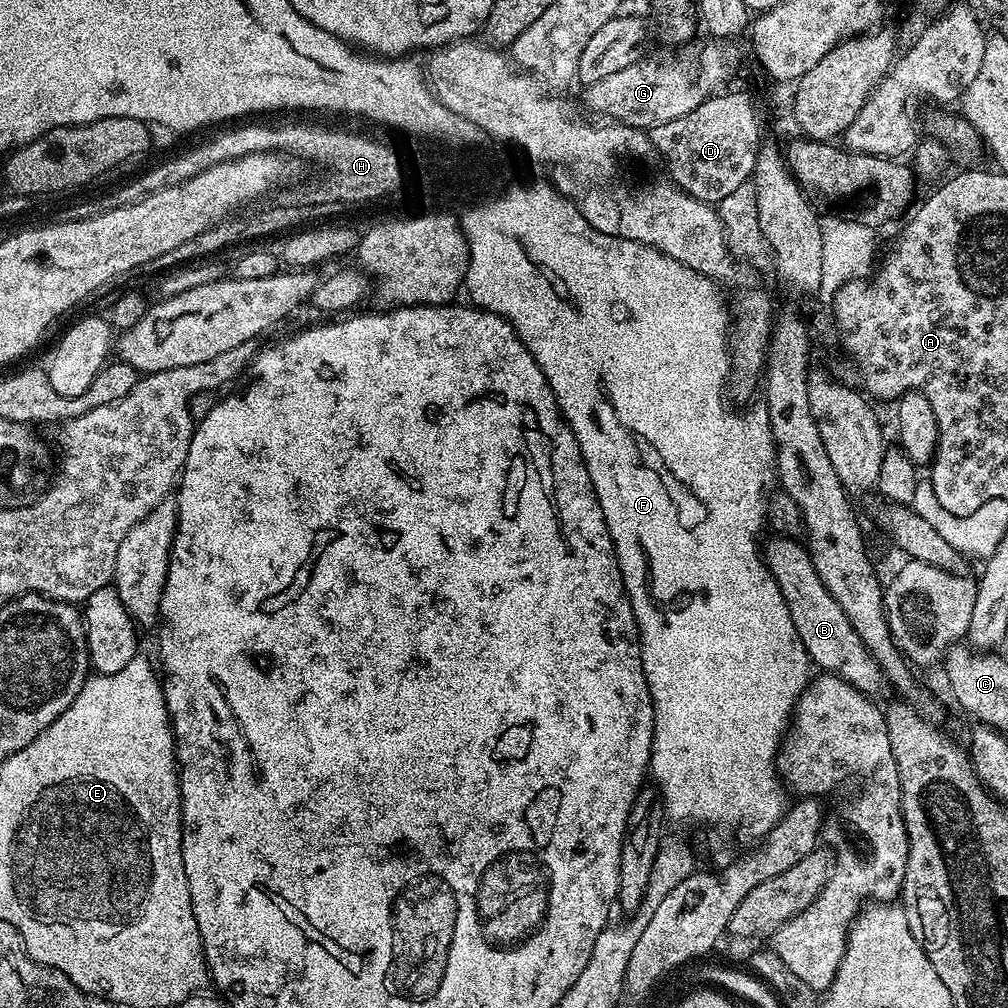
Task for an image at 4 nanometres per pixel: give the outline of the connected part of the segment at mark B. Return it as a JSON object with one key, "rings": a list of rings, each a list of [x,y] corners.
{"rings":[[[773,535],[769,544],[762,548],[764,565],[769,574],[778,582],[778,590],[786,602],[786,610],[790,610],[790,618],[794,622],[794,630],[808,652],[809,661],[820,667],[824,674],[840,676],[859,692],[873,698],[879,697],[880,687],[885,687],[886,677],[878,666],[878,662],[866,650],[862,638],[858,638],[858,630],[850,626],[850,618],[846,618],[846,610],[834,602],[830,590],[822,586],[822,578],[814,570],[814,562],[807,547],[799,539],[789,536]]]}

